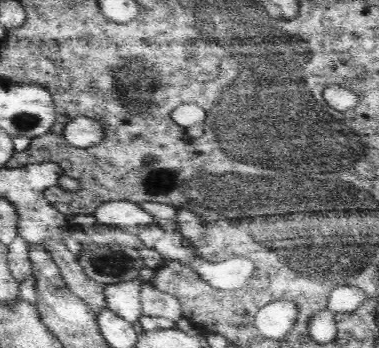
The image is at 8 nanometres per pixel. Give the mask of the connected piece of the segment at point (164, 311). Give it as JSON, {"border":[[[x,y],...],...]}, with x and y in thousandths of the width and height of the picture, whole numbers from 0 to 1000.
{"border":[[[380,810],[372,822],[369,862],[383,911],[433,911],[464,925],[483,914],[478,868],[396,810]]]}

